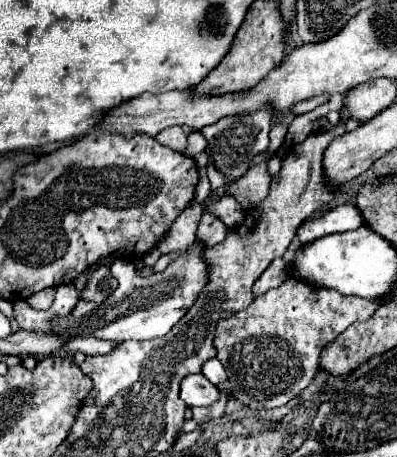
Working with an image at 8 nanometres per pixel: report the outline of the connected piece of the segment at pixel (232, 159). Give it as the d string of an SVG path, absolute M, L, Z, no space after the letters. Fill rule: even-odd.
M263 108L257 110L249 116L233 116L233 118L221 118L219 122L205 126L203 130L199 130L203 134L203 138L209 142L209 150L215 158L217 168L229 176L229 178L239 178L249 170L249 162L255 154L263 152L269 146L269 130L271 130L271 118L273 118L273 110L271 108Z

